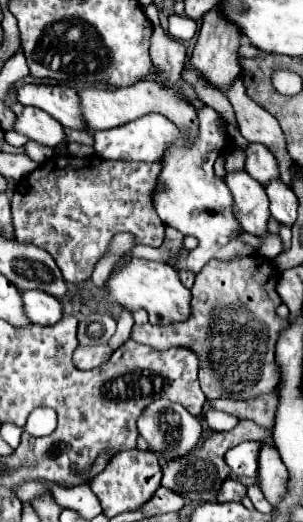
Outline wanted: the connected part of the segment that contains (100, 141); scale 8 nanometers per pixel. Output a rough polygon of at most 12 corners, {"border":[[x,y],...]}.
{"border":[[159,113],[97,131],[103,159],[159,161],[177,127]]}

